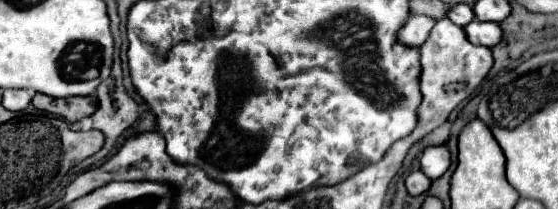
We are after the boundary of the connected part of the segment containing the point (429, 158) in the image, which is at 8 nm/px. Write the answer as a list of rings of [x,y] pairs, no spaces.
[[[439,145],[439,147],[427,147],[421,155],[421,171],[431,179],[439,179],[451,165],[451,157],[447,147]]]

